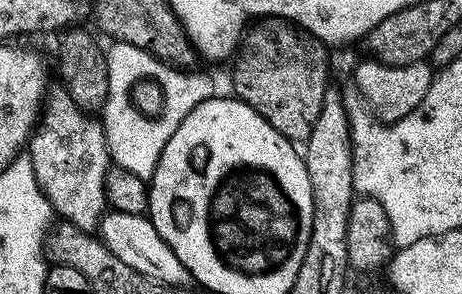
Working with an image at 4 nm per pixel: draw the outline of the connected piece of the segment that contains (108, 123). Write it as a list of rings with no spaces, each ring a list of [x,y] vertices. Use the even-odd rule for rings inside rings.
[[[114,41],[111,46],[106,53],[108,95],[100,110],[102,128],[106,130],[106,145],[110,148],[111,162],[117,168],[132,171],[137,177],[145,178],[156,171],[160,155],[164,147],[168,147],[168,139],[176,135],[176,127],[184,123],[188,111],[215,96],[214,81],[206,73],[190,73],[194,71],[161,61],[132,43]],[[142,84],[162,96],[162,106],[155,117],[141,113],[130,98],[130,92]]]

